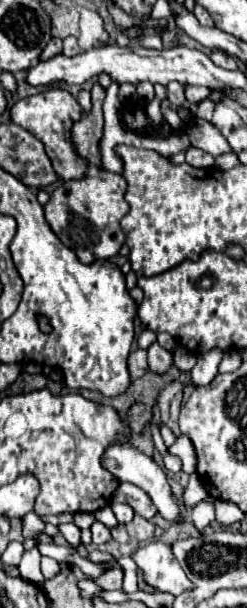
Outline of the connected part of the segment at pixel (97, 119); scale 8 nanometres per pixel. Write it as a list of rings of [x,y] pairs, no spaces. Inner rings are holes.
[[[95,84],[91,90],[93,110],[91,114],[85,114],[75,126],[73,126],[73,142],[77,148],[77,154],[87,158],[89,164],[99,166],[99,138],[103,130],[103,110],[101,104],[105,100],[105,90]]]

